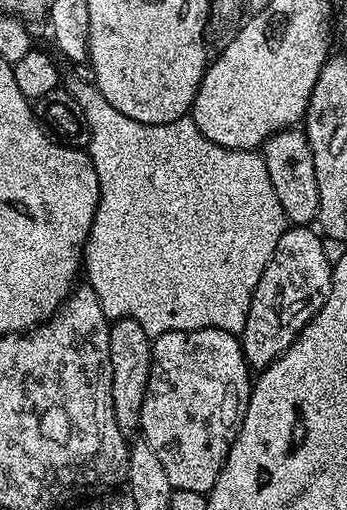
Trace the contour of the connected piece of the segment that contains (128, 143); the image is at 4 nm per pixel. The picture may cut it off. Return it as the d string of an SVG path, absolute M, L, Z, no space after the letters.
M82 78L65 79L64 88L84 108L84 120L88 120L90 144L88 153L96 168L96 180L100 184L100 196L96 216L92 220L90 235L84 251L84 278L98 293L100 308L104 308L107 318L131 318L144 328L149 336L157 336L173 330L199 330L200 328L216 328L235 336L241 335L244 324L248 320L248 308L252 304L252 296L256 292L256 284L260 284L260 276L272 260L272 252L276 252L276 243L288 229L286 213L280 208L280 200L276 200L276 188L272 188L272 180L268 180L268 168L264 164L261 153L253 150L233 150L216 144L211 138L200 132L193 117L177 118L168 124L140 124L140 120L132 120L132 116L124 116L124 112L116 112L98 87Z

